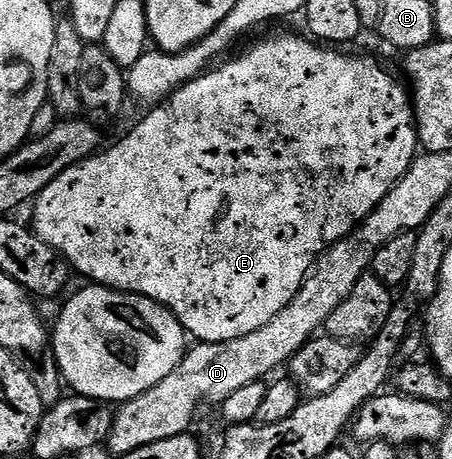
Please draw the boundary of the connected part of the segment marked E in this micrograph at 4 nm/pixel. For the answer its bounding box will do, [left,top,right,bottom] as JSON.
[34,33,418,343]

